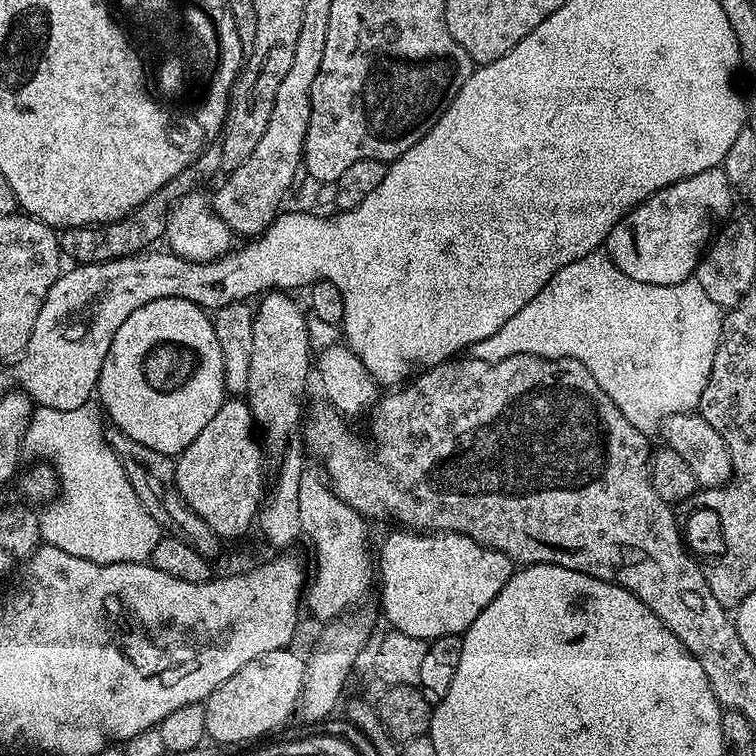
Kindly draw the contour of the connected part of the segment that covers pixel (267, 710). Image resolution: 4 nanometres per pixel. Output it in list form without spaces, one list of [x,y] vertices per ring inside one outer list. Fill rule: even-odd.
[[[288,648],[270,650],[270,654],[254,658],[254,662],[246,662],[238,674],[230,674],[230,678],[203,701],[207,739],[220,744],[244,744],[282,727],[291,718],[292,711],[301,707],[305,667],[305,661],[301,657],[299,660]]]

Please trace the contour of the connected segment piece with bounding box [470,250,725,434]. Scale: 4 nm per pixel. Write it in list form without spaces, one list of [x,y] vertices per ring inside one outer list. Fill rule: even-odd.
[[[597,250],[586,254],[586,258],[578,258],[570,262],[570,266],[562,266],[562,270],[558,270],[558,274],[554,274],[554,278],[550,278],[550,282],[546,282],[546,286],[542,286],[542,290],[538,290],[538,294],[534,294],[534,298],[530,298],[530,302],[526,302],[526,306],[522,306],[522,310],[518,310],[518,314],[514,314],[514,318],[510,318],[506,326],[502,326],[502,330],[497,330],[495,334],[490,334],[490,338],[482,338],[482,342],[475,344],[470,350],[470,356],[471,359],[491,364],[502,362],[502,358],[510,358],[514,354],[530,354],[547,360],[561,360],[569,356],[572,360],[582,362],[582,366],[586,366],[586,370],[594,374],[594,382],[598,382],[598,386],[602,386],[602,390],[611,398],[614,406],[618,406],[618,410],[626,414],[626,422],[630,422],[630,426],[634,426],[642,433],[652,434],[659,429],[666,418],[670,418],[670,414],[682,414],[699,409],[702,390],[706,390],[706,382],[714,366],[714,354],[718,350],[724,317],[725,313],[706,295],[706,290],[698,286],[695,278],[689,278],[674,286],[654,286],[650,282],[634,282],[634,278],[622,274],[622,270],[614,266],[607,251]]]

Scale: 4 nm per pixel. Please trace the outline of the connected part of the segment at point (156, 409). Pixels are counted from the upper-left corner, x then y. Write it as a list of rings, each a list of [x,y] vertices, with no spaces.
[[[173,296],[138,306],[138,310],[118,326],[118,334],[114,334],[114,342],[110,342],[95,395],[98,400],[100,396],[103,415],[112,419],[111,427],[134,438],[134,442],[142,442],[142,446],[150,446],[150,450],[158,450],[158,454],[179,456],[202,434],[206,422],[218,414],[226,399],[222,347],[215,334],[213,317],[199,304]]]

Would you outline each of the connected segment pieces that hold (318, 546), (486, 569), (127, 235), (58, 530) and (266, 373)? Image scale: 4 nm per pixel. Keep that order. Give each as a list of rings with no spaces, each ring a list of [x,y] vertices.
[[[312,462],[302,470],[302,479],[298,482],[298,522],[303,539],[308,539],[312,547],[312,568],[310,564],[310,579],[306,584],[306,608],[320,619],[327,622],[337,619],[349,610],[364,596],[368,583],[374,580],[374,564],[368,561],[368,528],[365,517],[359,516],[353,508],[346,506],[340,498],[332,493],[332,486],[327,472],[319,463]]]
[[[396,530],[400,532],[392,532],[380,544],[380,564],[378,560],[378,584],[380,580],[380,604],[384,607],[384,616],[392,623],[391,627],[395,631],[402,634],[410,634],[410,638],[422,638],[426,641],[434,641],[443,636],[460,636],[467,633],[468,628],[474,622],[474,618],[478,618],[478,614],[482,614],[482,610],[486,610],[486,606],[490,606],[490,602],[494,602],[494,598],[498,594],[498,590],[502,590],[502,586],[506,586],[506,582],[510,579],[514,571],[514,561],[506,555],[505,552],[499,552],[493,548],[482,546],[478,542],[474,542],[474,538],[466,538],[462,534],[454,534],[453,532],[433,532],[431,534],[421,534],[415,530]]]
[[[213,142],[201,152],[194,163],[186,166],[182,174],[170,178],[162,190],[150,194],[146,202],[142,202],[134,211],[123,216],[120,220],[112,220],[109,224],[87,224],[77,228],[66,228],[59,233],[60,251],[65,257],[72,259],[73,265],[77,264],[105,264],[111,260],[121,260],[127,256],[137,256],[139,252],[149,251],[153,246],[159,245],[164,240],[164,231],[172,208],[184,196],[197,191],[215,172],[221,171],[222,150],[219,143]]]
[[[91,403],[78,406],[78,410],[54,410],[37,407],[30,418],[30,426],[22,441],[22,448],[37,461],[47,462],[56,472],[59,487],[64,492],[64,504],[48,502],[39,509],[41,541],[58,550],[66,550],[74,558],[86,558],[95,564],[143,564],[151,557],[154,546],[158,546],[162,535],[162,525],[138,502],[122,462],[110,450],[104,438],[105,427],[100,426],[102,416]]]
[[[269,291],[259,301],[261,304],[255,305],[253,349],[246,393],[246,403],[252,411],[252,422],[262,437],[263,447],[271,455],[273,452],[276,458],[283,457],[289,440],[293,439],[295,432],[292,431],[295,428],[297,431],[301,423],[305,408],[300,399],[308,384],[308,367],[314,364],[314,349],[308,338],[309,317],[306,312],[304,316],[303,310],[284,292],[287,291]]]

